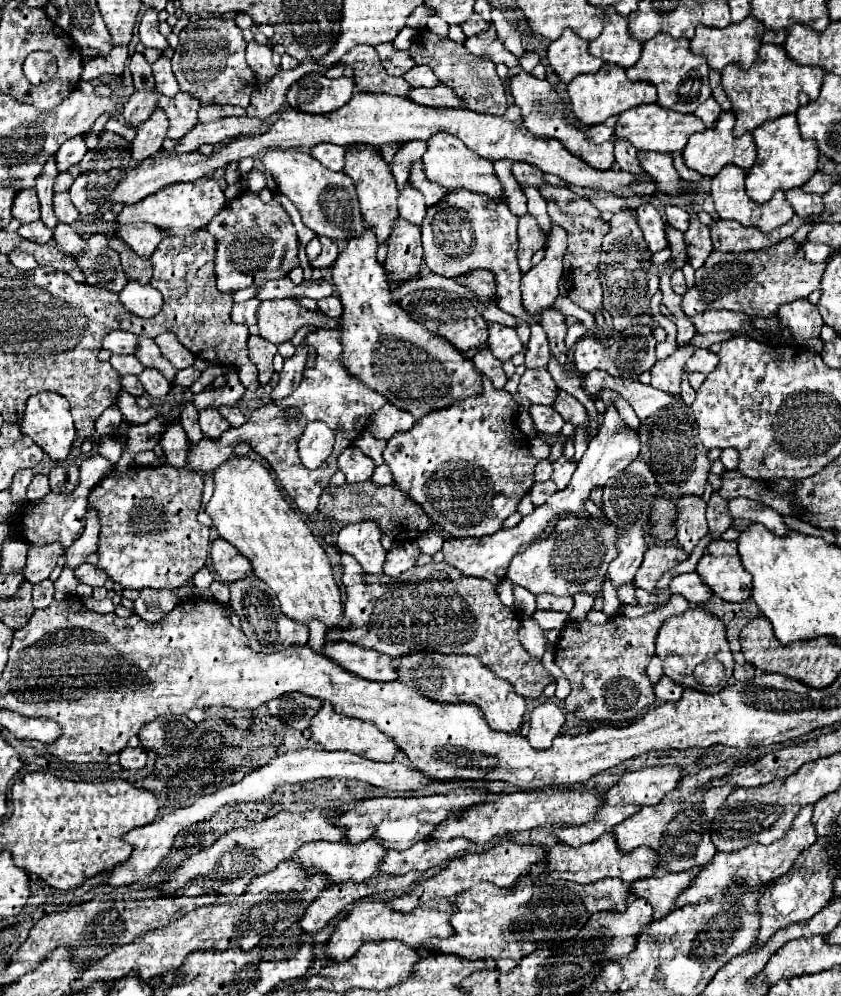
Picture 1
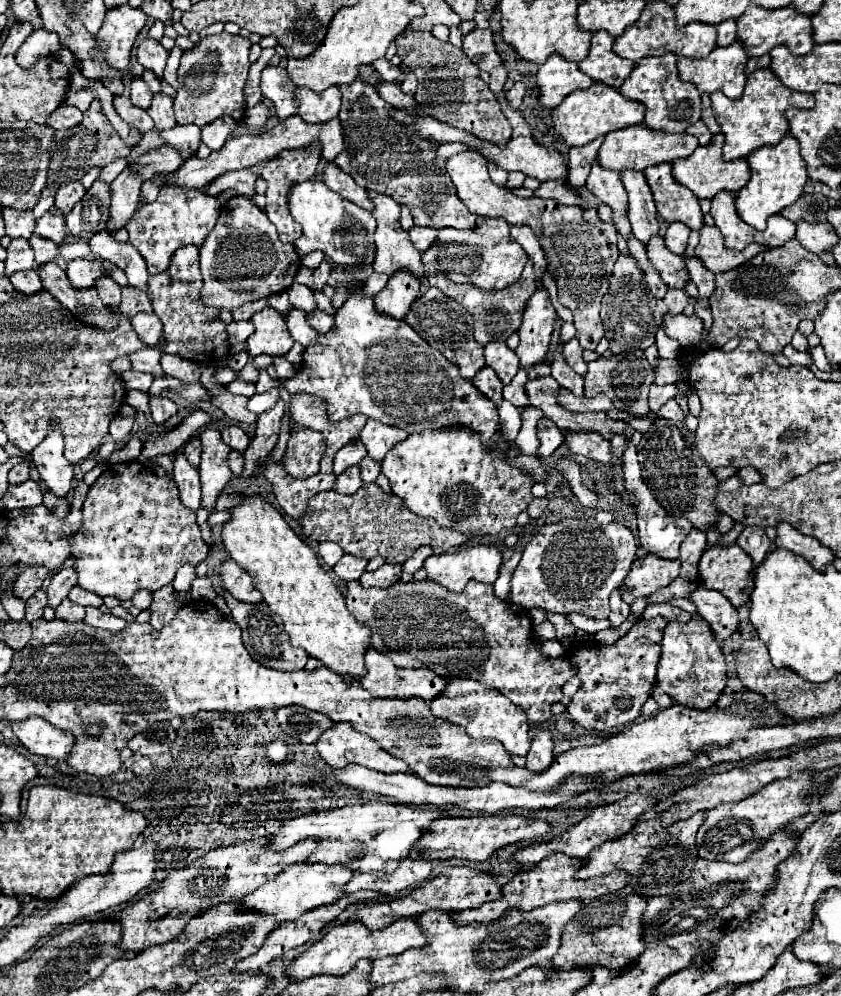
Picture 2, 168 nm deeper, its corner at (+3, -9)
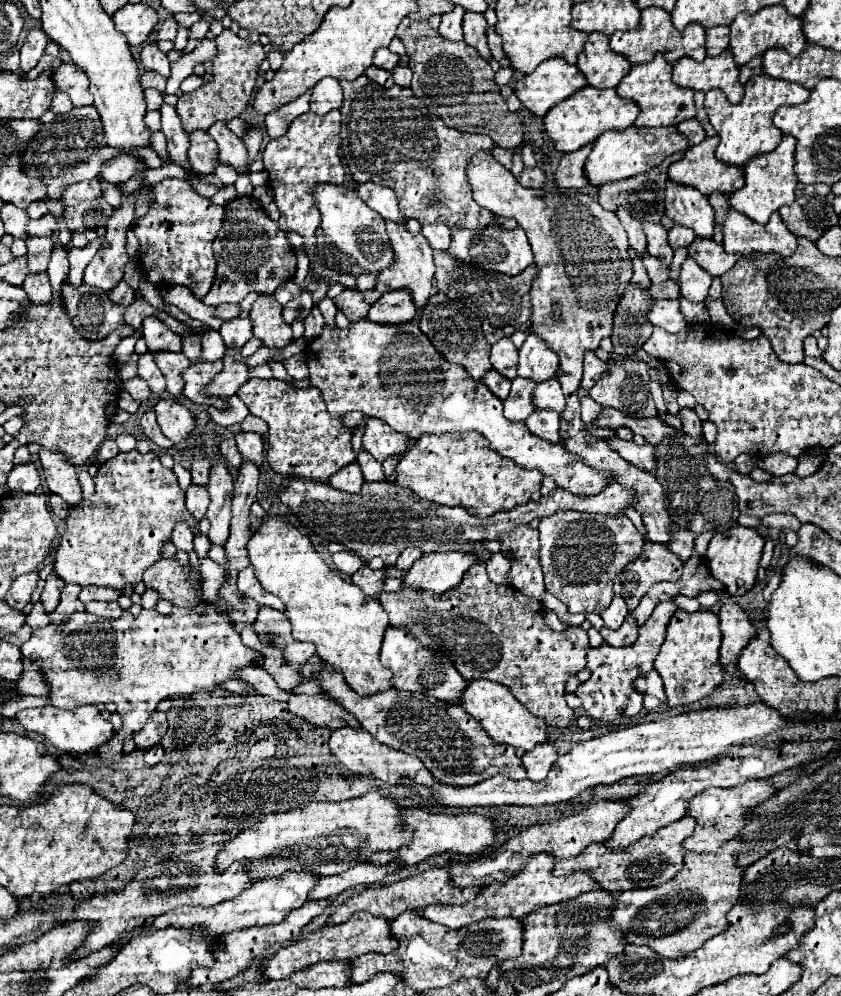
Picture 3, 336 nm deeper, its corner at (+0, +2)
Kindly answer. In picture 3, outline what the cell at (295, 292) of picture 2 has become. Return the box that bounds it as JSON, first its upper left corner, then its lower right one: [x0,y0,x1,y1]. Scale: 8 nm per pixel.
[318,298,336,330]

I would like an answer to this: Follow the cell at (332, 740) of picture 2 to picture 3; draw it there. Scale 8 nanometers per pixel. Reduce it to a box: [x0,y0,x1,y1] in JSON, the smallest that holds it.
[330,726,434,786]

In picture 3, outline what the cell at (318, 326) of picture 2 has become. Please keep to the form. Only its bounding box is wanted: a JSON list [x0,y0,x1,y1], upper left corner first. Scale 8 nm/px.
[304,306,324,342]

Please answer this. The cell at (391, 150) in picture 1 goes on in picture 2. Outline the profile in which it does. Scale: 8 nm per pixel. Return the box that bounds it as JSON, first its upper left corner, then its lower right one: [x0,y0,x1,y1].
[335,81,477,229]

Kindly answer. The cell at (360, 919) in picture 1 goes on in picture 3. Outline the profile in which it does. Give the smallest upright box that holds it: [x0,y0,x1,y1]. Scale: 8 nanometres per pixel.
[262,912,396,980]

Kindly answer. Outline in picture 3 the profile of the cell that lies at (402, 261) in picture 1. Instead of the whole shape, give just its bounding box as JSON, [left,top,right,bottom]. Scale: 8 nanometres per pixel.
[368,290,416,324]

